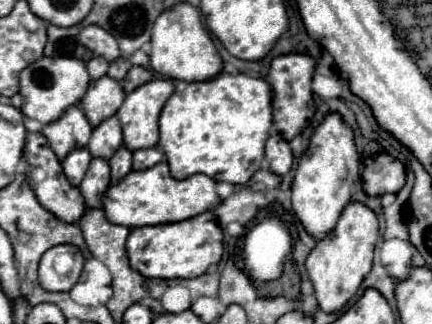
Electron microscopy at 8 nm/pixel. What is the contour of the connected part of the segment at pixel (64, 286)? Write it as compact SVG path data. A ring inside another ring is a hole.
M58 244L50 248L38 268L38 280L44 290L68 292L80 278L84 256L74 244Z

